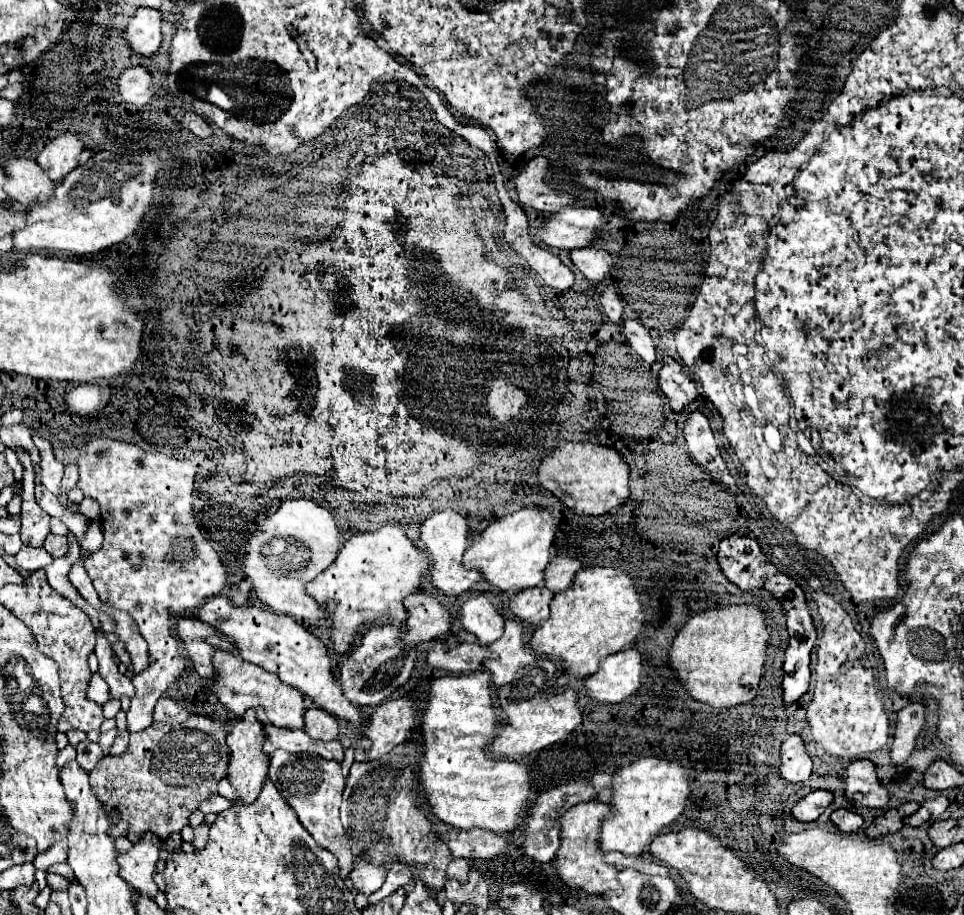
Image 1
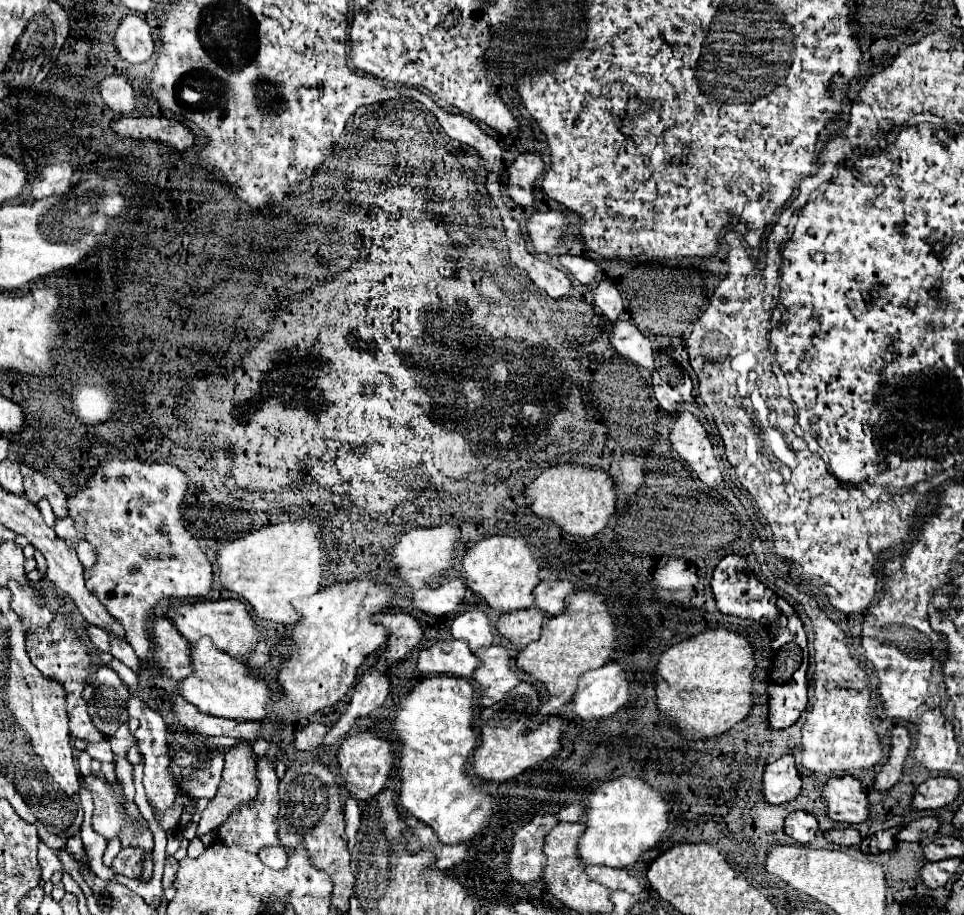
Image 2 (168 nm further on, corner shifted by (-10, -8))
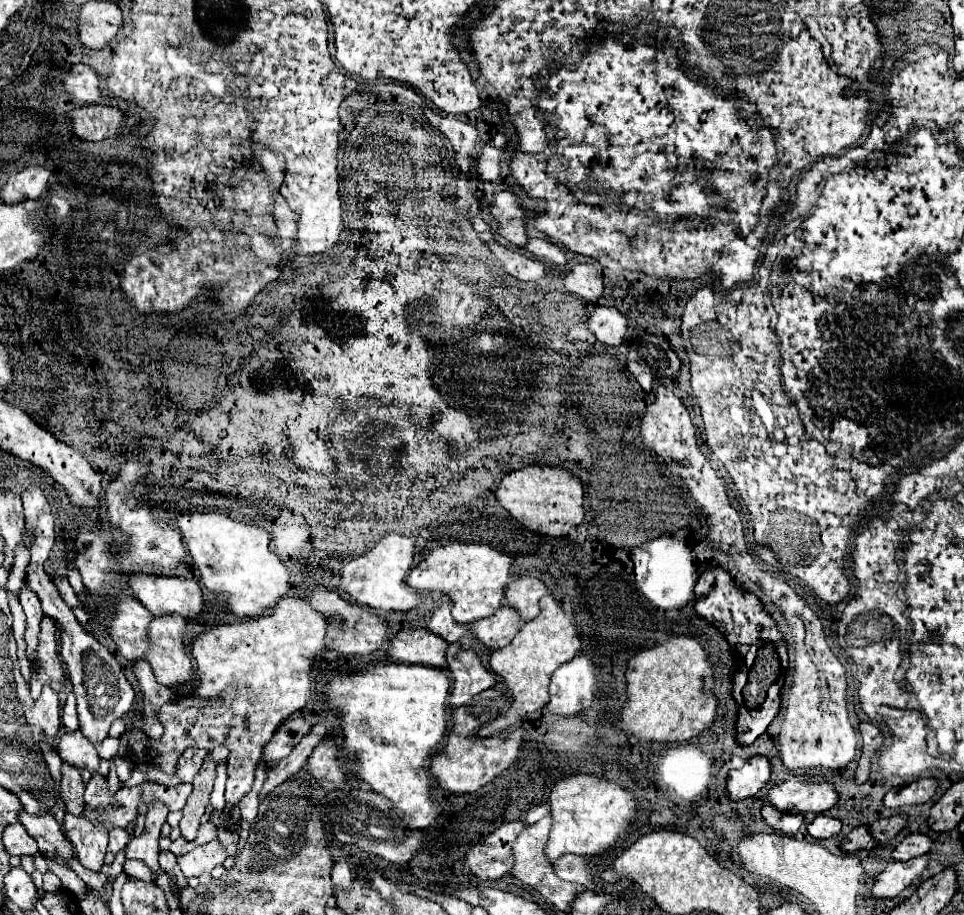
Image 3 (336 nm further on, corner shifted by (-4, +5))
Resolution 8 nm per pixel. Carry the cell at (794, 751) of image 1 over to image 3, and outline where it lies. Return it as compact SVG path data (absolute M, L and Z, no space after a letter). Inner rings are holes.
M750 757L742 769L732 769L726 777L726 793L732 801L754 797L770 779L770 761L766 757Z

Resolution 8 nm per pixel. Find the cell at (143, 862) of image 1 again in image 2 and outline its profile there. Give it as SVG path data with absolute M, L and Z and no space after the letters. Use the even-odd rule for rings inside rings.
M122 848L120 854L112 862L114 874L122 874L128 878L142 878L144 874L144 850L142 848Z

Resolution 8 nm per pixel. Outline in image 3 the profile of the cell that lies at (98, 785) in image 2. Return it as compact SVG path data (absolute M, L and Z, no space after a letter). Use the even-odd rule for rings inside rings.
M62 763L62 801L66 811L72 815L80 815L84 811L84 787L80 771L68 763Z

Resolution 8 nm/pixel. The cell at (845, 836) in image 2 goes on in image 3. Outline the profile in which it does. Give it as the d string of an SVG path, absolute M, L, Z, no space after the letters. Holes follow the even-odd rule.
M818 815L810 825L808 825L808 835L812 835L814 839L828 839L838 835L842 829L842 823L838 819L826 817L826 815Z

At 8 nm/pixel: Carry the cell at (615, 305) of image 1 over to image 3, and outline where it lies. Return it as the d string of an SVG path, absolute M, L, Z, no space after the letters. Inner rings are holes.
M578 263L578 265L568 267L568 271L564 273L564 287L568 293L578 295L586 301L600 299L604 291L602 275L598 267L590 263Z

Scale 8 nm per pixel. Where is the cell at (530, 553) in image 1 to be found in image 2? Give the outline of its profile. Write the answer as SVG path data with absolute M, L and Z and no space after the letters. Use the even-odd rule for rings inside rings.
M490 536L480 542L476 542L468 554L462 558L462 574L466 576L466 584L472 592L480 594L486 604L490 604L498 614L520 610L520 608L530 608L534 604L534 586L540 582L540 558L534 556L534 544L530 542L528 536Z

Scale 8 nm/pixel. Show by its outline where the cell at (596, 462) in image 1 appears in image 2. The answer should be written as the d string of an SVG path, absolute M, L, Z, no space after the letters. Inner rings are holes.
M558 464L544 470L532 484L526 488L526 502L530 510L542 518L556 522L562 530L574 536L594 536L598 534L612 514L616 512L616 482L612 476L598 466L574 466Z

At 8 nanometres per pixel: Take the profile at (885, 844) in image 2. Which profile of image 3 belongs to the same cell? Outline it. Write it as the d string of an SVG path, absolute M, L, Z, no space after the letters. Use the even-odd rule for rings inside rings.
M860 825L860 827L852 829L852 831L848 833L848 837L846 837L846 839L842 839L840 847L842 847L844 851L848 851L848 853L862 851L862 849L870 851L870 849L874 849L874 847L876 847L876 841L872 839L872 835L870 835L868 827L866 827L866 825Z

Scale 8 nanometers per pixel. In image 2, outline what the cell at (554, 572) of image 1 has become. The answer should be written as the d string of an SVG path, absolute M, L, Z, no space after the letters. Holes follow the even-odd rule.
M556 580L556 582L540 582L534 590L534 606L546 610L550 616L560 614L564 610L564 598L574 590L570 580Z

